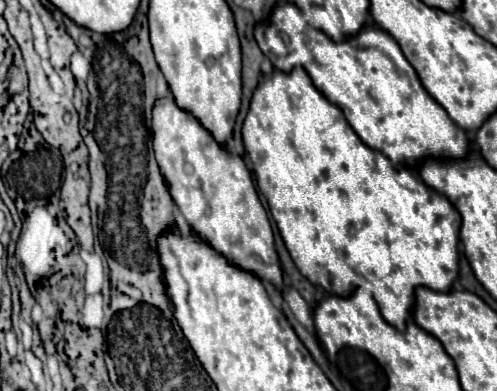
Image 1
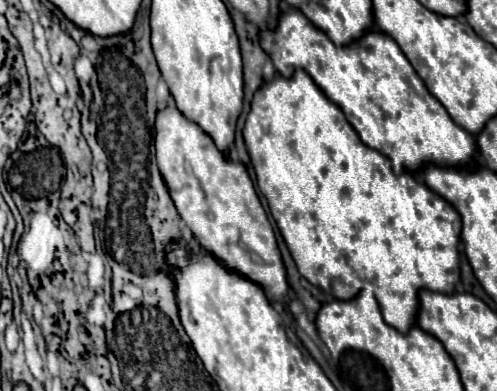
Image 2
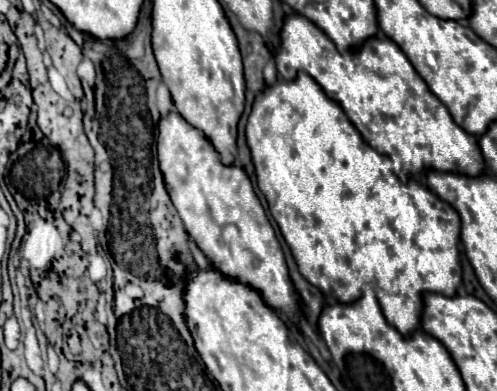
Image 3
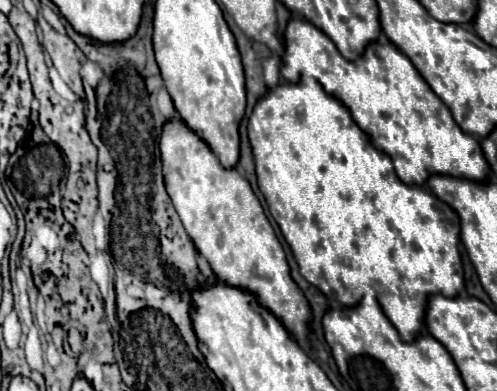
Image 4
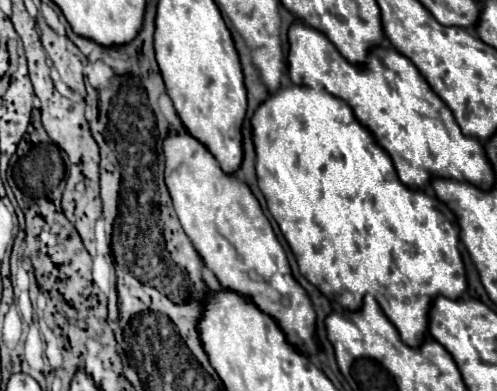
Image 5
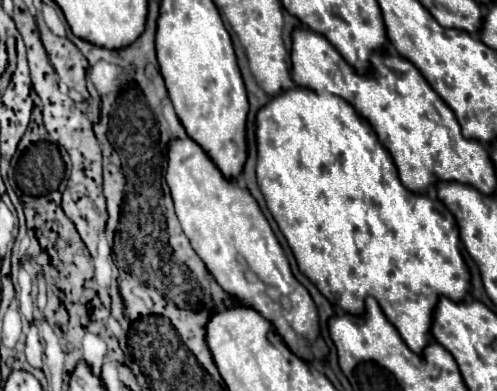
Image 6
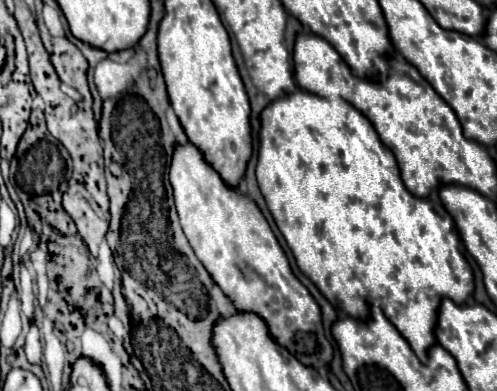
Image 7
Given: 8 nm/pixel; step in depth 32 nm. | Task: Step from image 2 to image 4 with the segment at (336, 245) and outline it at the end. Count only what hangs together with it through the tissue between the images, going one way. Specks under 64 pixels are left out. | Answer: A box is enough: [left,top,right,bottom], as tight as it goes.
[248,78,464,342]

